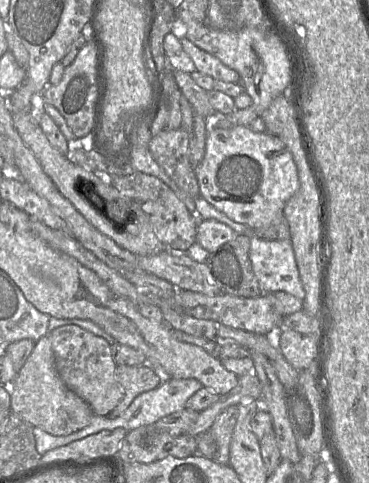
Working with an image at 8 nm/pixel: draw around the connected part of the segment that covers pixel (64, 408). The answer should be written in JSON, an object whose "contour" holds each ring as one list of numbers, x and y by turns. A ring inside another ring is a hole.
{"contour":[[49,332,34,343,33,350,9,385,10,408,23,423,40,427,53,436,77,432,91,422,92,410,85,400,66,387,57,374]]}

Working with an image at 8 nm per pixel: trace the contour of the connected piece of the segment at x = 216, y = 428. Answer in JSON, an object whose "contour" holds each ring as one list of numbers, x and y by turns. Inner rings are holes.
{"contour":[[238,405,229,406,219,414,209,429,217,444,217,450,213,460,219,464,229,465,230,442,237,417]]}

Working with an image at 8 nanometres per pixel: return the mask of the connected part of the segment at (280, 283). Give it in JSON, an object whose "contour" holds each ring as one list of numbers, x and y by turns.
{"contour":[[250,236,249,259,252,270,259,282,262,294,277,291,289,293,302,301,305,291,300,280,299,270,295,260,291,240,265,240,258,236]]}

